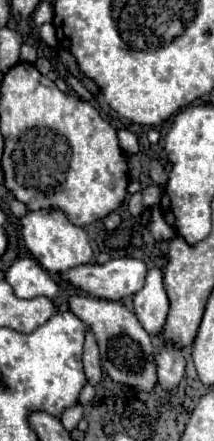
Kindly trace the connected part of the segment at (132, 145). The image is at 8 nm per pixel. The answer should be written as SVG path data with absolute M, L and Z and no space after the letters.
M120 129L118 131L118 139L120 139L120 147L126 151L126 153L138 153L138 139L132 131L128 129Z

